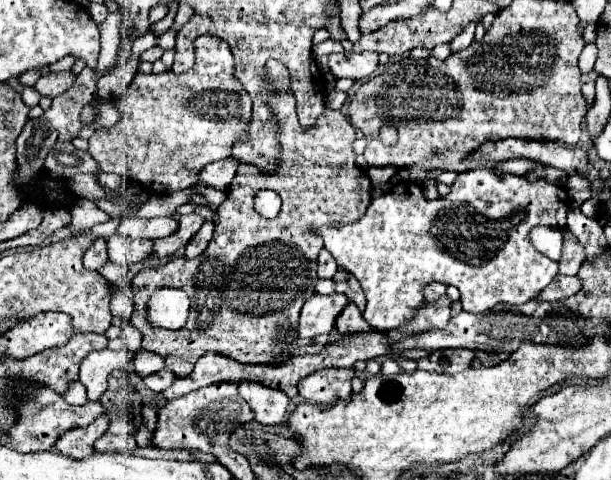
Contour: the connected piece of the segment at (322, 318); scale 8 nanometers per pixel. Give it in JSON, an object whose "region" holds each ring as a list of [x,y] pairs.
{"region":[[[314,294],[302,308],[298,334],[302,338],[314,338],[320,334],[330,334],[338,314],[346,308],[348,298],[344,294]]]}

